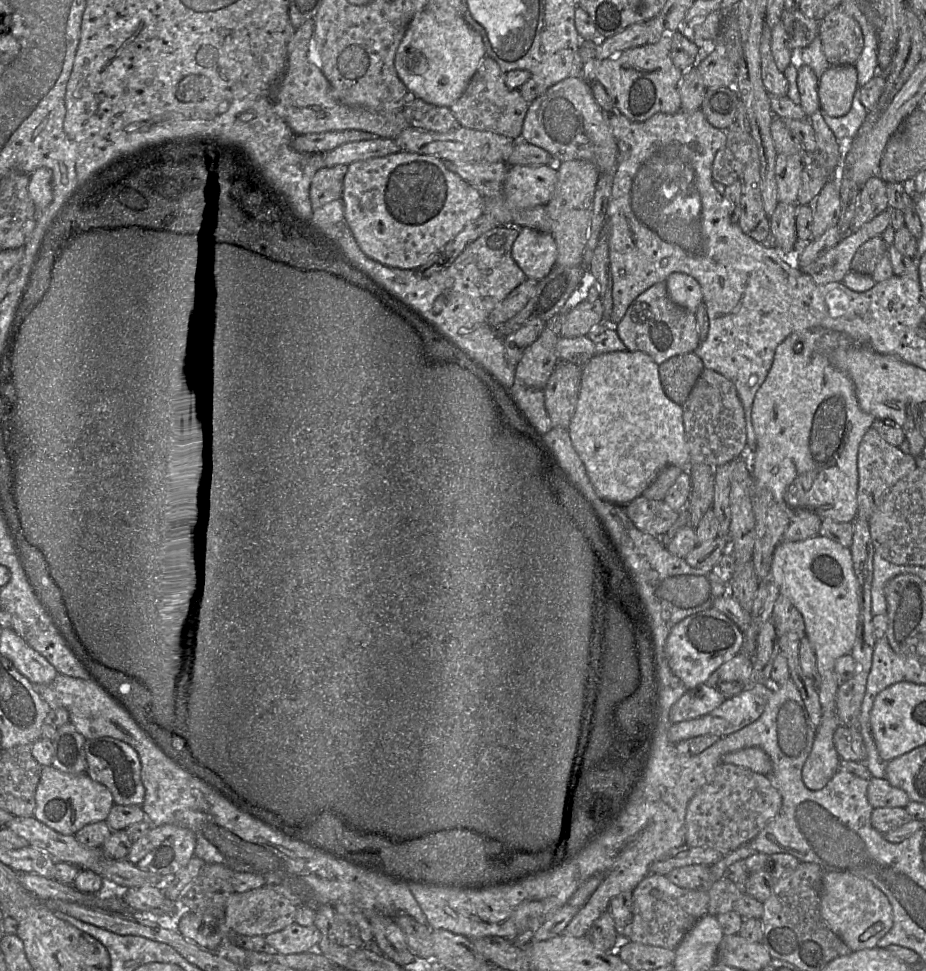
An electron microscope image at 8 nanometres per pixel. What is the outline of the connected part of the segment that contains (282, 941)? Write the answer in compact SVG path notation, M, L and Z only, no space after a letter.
M293 922L281 930L265 935L264 938L278 953L289 954L316 949L321 933L315 924L302 926Z

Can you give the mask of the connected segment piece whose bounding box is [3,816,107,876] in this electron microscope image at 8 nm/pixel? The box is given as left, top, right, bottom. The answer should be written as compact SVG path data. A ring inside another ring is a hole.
M15 816L5 826L27 842L47 852L55 863L67 862L83 869L90 869L102 875L103 862L107 859L101 847L87 847L79 843L74 835L63 835L34 816Z

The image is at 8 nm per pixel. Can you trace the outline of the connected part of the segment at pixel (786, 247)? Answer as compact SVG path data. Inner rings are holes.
M778 202L775 211L769 218L770 240L785 255L794 250L797 236L795 227L796 204Z

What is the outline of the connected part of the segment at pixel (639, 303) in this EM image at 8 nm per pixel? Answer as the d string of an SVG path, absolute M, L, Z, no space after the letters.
M666 281L655 283L641 293L631 303L622 320L613 327L626 350L644 352L658 366L673 356L694 352L701 342L695 313L679 306L670 298Z

